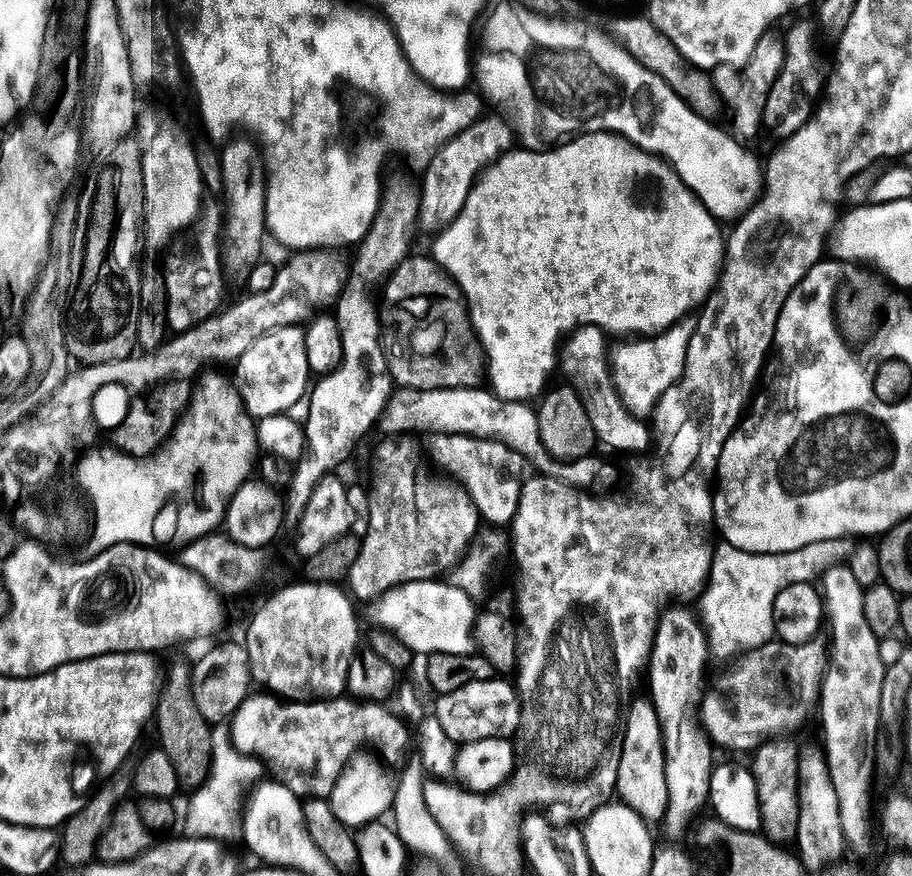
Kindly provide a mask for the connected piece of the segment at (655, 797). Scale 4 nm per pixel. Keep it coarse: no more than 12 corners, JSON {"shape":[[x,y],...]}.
{"shape":[[648,698],[627,705],[614,792],[644,822],[667,810],[663,734]]}

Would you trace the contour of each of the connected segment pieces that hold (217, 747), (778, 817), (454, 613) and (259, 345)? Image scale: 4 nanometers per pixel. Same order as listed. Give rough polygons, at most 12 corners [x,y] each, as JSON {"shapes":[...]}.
{"shapes":[[[211,727],[212,766],[193,789],[185,839],[230,839],[240,828],[241,757],[231,729]],[[768,738],[752,756],[760,828],[791,841],[800,813],[798,747]],[[411,580],[367,605],[413,654],[466,654],[478,608],[451,583]],[[303,327],[254,337],[234,364],[248,415],[305,397]]]}

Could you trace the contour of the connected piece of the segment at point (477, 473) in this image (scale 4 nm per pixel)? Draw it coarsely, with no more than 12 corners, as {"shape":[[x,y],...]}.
{"shape":[[436,434],[432,456],[492,524],[509,525],[526,459],[495,438]]}

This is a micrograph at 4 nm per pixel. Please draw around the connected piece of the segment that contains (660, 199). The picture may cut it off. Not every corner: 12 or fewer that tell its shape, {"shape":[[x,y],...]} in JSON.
{"shape":[[614,132],[501,153],[430,255],[486,380],[563,328],[643,338],[720,278],[721,221]]}

